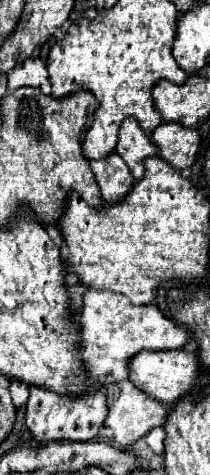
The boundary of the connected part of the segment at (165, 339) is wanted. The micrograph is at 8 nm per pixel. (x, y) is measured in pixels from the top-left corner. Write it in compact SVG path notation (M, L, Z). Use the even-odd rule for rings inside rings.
M89 289L83 299L81 323L81 355L91 373L91 377L101 385L117 383L127 379L129 361L139 351L163 351L181 349L189 343L189 333L169 321L157 305L135 307L123 295L115 291Z

